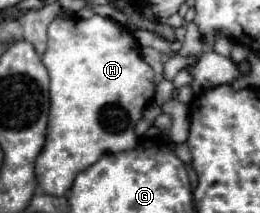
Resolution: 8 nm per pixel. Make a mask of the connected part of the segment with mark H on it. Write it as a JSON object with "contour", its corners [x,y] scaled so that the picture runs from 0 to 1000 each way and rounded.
{"contour":[[[358,75],[335,94],[312,85],[219,85],[188,113],[181,150],[181,235],[158,263],[173,319],[188,329],[196,404],[188,404],[188,592],[181,592],[181,667],[142,732],[135,826],[158,892],[188,920],[250,920],[273,892],[273,864],[304,798],[342,789],[381,751],[381,732],[427,714],[481,714],[535,685],[535,638],[519,629],[519,592],[550,554],[550,507],[596,441],[596,376],[581,310],[542,272],[542,225],[496,141],[427,85]]]}

